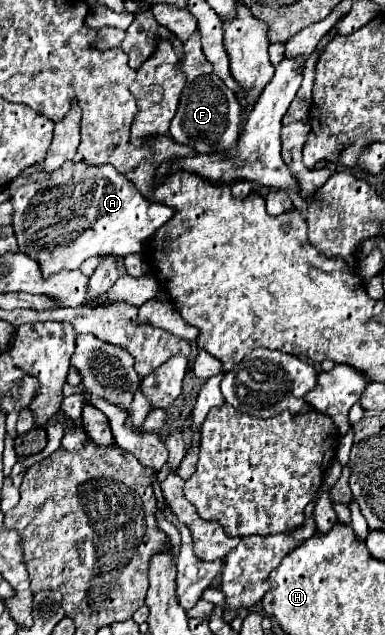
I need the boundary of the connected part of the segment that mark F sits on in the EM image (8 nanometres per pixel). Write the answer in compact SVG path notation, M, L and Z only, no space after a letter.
M196 31L184 43L184 57L182 57L182 71L186 73L186 85L180 97L180 105L176 117L170 123L170 139L196 149L198 153L214 153L214 151L228 151L238 139L238 125L242 121L240 103L236 95L214 75L212 65L206 61L202 47L200 47L200 33Z

